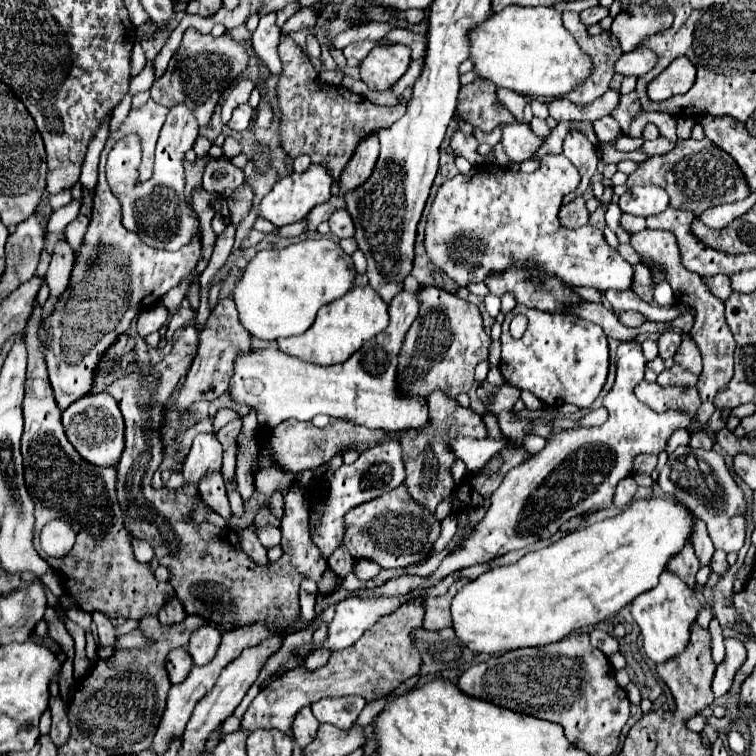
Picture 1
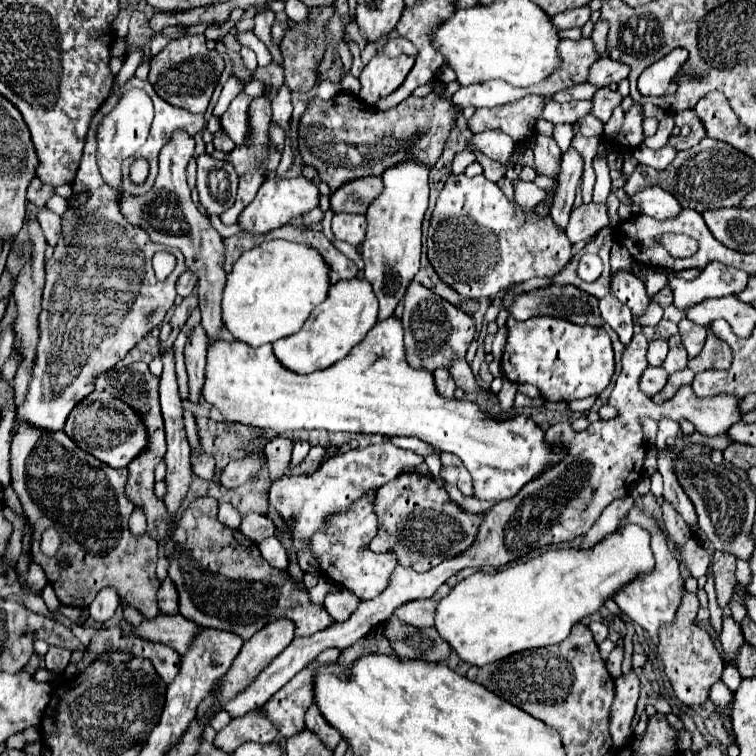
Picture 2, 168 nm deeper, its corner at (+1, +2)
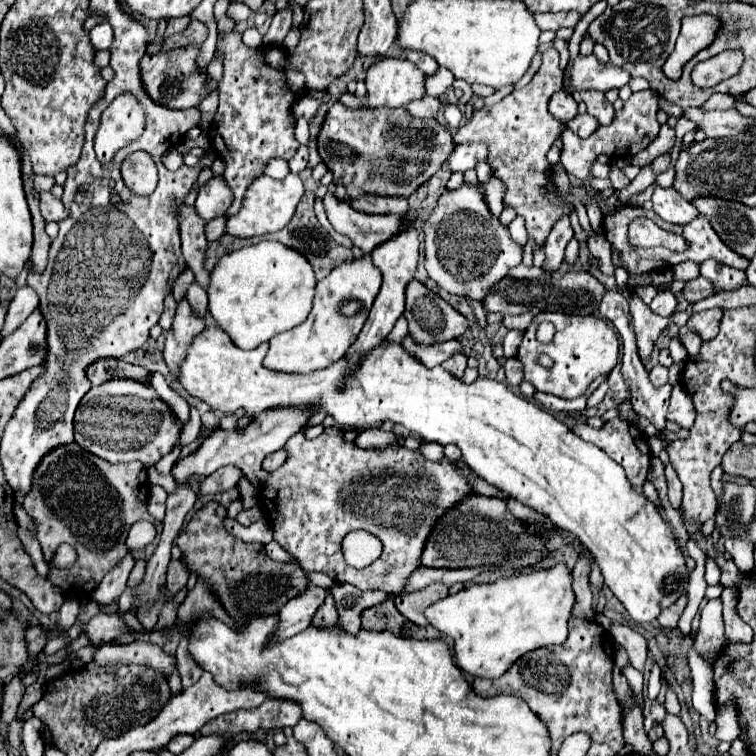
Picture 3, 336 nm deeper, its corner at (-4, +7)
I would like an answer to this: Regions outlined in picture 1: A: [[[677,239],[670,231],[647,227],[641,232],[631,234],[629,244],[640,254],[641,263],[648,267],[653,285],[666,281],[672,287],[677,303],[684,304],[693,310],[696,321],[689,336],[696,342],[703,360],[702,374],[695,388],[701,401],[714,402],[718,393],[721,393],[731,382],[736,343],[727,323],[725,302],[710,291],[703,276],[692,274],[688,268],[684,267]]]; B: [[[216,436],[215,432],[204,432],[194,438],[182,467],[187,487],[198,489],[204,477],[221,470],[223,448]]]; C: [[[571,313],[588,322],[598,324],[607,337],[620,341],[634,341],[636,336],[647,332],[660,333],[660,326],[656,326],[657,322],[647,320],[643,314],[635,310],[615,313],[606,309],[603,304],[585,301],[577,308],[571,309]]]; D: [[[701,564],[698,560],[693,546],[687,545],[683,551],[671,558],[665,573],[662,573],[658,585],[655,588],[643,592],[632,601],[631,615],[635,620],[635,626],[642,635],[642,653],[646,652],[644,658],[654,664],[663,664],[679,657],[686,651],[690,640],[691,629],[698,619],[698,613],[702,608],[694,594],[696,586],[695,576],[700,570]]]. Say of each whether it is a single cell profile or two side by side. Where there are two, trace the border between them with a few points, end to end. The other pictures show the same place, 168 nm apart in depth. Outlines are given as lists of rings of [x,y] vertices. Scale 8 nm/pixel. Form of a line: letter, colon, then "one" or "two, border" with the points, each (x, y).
A: one
B: one
C: two, border (617, 313), (617, 319), (622, 324), (629, 326), (639, 325), (646, 318)
D: two, border (667, 568), (680, 578), (693, 589)

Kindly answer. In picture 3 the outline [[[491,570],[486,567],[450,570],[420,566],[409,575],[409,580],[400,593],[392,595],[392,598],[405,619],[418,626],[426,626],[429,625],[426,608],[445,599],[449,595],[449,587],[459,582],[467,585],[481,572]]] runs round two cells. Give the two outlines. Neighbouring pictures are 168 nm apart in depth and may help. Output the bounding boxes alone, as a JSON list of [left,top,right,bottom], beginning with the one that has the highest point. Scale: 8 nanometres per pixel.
[[396,566,491,595],[392,583,449,626]]

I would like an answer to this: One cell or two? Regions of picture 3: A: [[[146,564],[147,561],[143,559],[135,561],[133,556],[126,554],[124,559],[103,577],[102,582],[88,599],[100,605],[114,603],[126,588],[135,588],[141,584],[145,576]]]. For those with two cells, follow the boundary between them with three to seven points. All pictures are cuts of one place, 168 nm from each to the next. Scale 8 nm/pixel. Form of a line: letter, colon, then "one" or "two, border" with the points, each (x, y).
A: two, border (135, 561), (125, 581), (127, 587)

